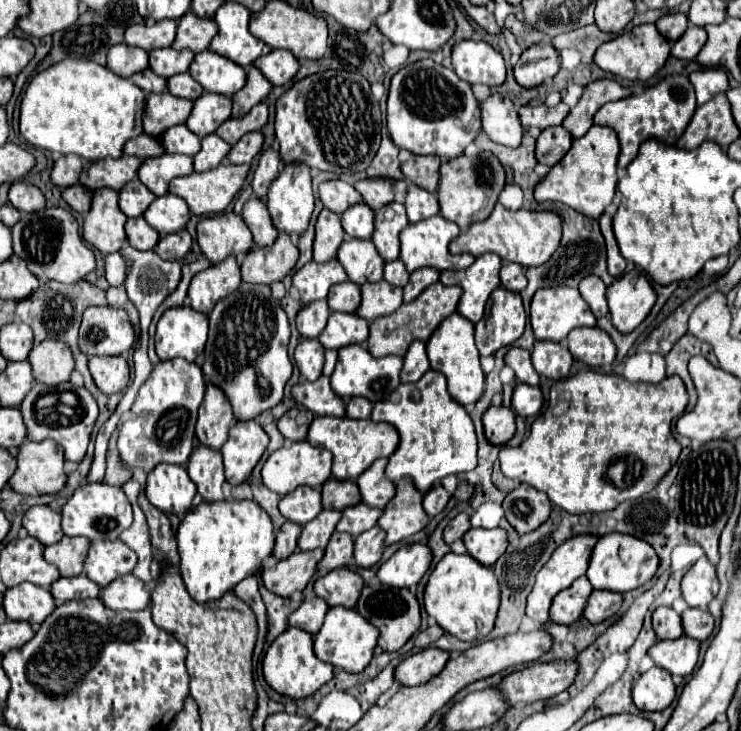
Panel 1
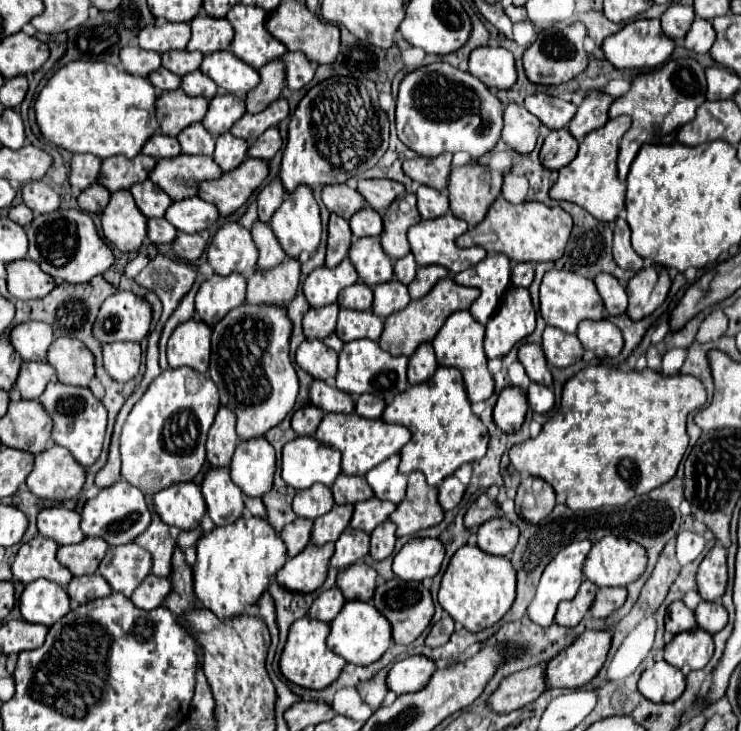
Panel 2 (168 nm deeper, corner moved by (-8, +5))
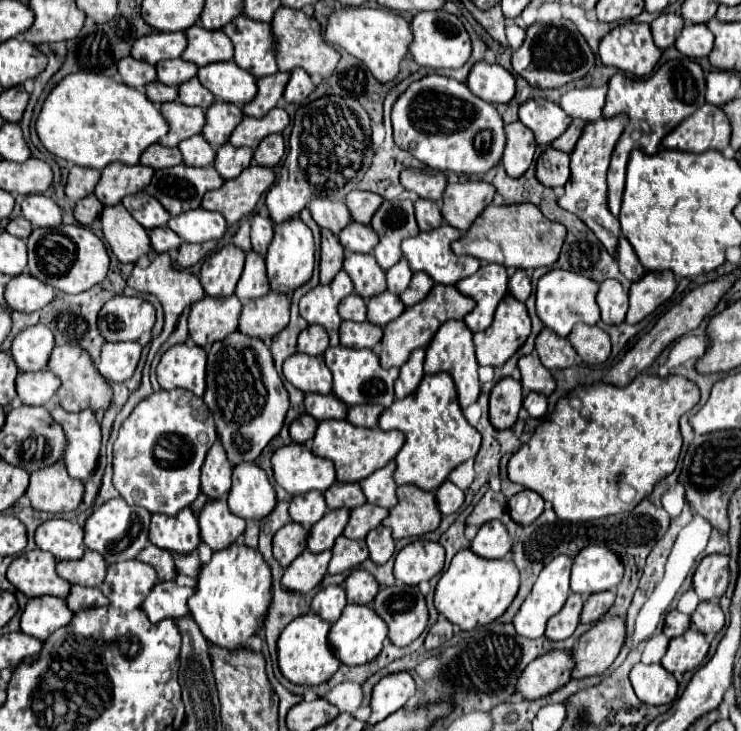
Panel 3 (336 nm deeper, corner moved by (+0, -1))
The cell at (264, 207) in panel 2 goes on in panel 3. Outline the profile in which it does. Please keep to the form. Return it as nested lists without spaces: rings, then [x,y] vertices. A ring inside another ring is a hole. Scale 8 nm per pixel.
[[[253,215],[251,219],[251,243],[253,249],[261,255],[267,253],[267,245],[271,243],[273,237],[273,221],[269,219],[269,215]]]

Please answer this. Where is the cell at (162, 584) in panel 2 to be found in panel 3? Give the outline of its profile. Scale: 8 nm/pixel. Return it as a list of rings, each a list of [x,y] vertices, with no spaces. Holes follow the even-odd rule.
[[[163,581],[153,585],[149,595],[145,597],[141,609],[153,623],[161,619],[175,619],[189,613],[187,599],[191,597],[193,587],[179,587],[175,581]]]

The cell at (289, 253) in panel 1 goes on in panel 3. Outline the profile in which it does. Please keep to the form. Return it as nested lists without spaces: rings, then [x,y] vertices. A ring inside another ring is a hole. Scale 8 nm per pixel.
[[[269,289],[265,297],[249,299],[249,303],[243,305],[239,329],[251,337],[261,337],[263,341],[269,341],[289,323],[289,307],[289,295],[285,297],[285,293]]]

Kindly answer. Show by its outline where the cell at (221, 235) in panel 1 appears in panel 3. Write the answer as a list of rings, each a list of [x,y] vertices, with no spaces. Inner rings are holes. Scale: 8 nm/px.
[[[233,243],[211,253],[201,265],[201,285],[211,297],[225,297],[235,293],[235,285],[243,273],[245,253]]]

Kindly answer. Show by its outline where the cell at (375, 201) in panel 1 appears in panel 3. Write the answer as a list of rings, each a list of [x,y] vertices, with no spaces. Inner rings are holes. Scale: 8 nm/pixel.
[[[353,189],[347,195],[347,207],[351,211],[351,217],[359,223],[371,223],[371,217],[375,215],[375,211],[379,209],[379,205],[383,203],[383,197],[379,197],[377,193],[367,193],[367,191],[359,191]]]

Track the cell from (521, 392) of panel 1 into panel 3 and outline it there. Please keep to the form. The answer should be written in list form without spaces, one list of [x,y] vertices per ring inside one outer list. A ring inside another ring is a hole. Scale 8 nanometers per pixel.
[[[527,393],[523,399],[523,407],[533,419],[541,419],[547,413],[547,397],[541,393]]]

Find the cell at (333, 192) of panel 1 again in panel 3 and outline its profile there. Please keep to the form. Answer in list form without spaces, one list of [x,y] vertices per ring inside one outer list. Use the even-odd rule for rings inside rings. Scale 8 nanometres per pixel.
[[[315,199],[309,203],[309,211],[319,227],[331,229],[335,235],[351,221],[351,213],[343,201],[331,199]]]

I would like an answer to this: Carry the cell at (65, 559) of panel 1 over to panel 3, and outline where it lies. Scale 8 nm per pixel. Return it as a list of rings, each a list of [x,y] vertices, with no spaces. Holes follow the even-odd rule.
[[[87,549],[85,555],[77,561],[57,561],[57,573],[69,583],[97,587],[105,577],[105,559],[101,553]]]

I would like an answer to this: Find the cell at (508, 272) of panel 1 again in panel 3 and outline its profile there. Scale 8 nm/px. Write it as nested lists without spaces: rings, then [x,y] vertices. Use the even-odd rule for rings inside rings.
[[[519,269],[509,277],[509,293],[519,301],[525,301],[531,295],[531,281],[527,271]]]

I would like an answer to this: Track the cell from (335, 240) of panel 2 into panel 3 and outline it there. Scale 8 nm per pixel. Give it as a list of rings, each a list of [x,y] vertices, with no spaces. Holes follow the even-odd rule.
[[[321,229],[321,261],[319,261],[319,279],[321,283],[331,283],[333,277],[341,271],[345,259],[343,245],[339,239],[329,231]]]

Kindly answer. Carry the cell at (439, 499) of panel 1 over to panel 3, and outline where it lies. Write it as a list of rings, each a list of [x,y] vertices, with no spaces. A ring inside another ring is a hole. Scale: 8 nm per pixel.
[[[445,481],[437,489],[435,499],[437,499],[437,509],[443,515],[451,515],[451,513],[455,513],[463,505],[463,491],[457,485],[453,485],[451,481]]]

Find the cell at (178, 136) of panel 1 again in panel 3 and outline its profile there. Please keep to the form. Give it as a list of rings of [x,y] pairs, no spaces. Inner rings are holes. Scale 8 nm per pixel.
[[[203,135],[189,137],[179,143],[179,151],[183,155],[183,163],[191,167],[207,167],[215,159],[215,149]]]

